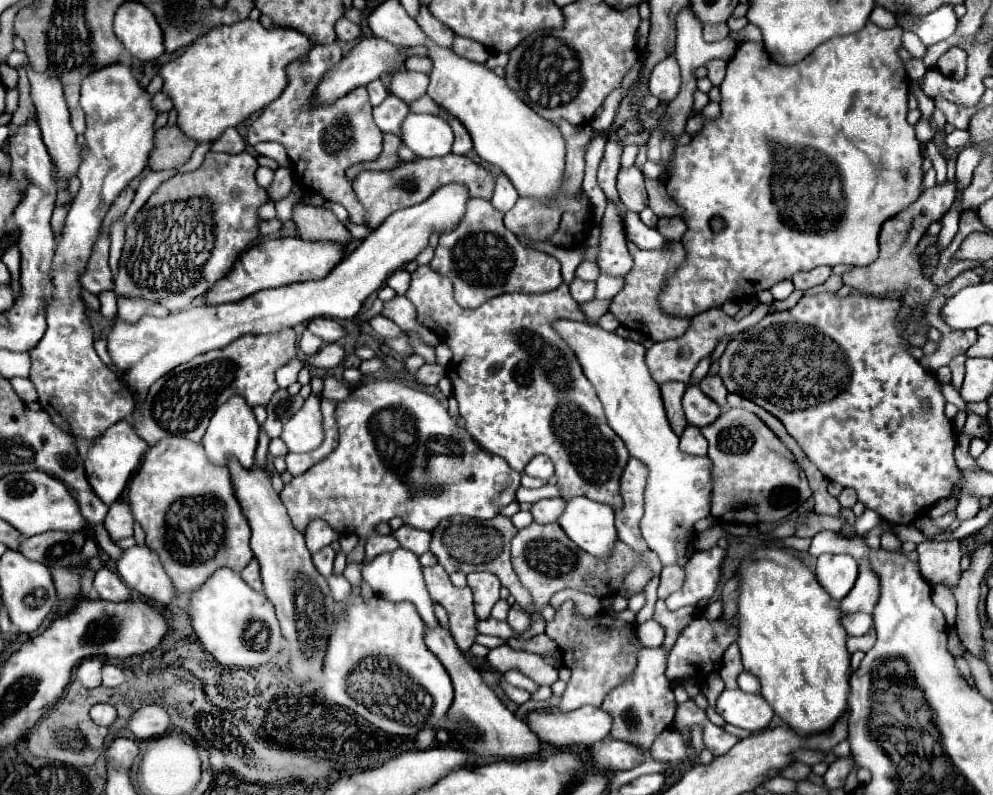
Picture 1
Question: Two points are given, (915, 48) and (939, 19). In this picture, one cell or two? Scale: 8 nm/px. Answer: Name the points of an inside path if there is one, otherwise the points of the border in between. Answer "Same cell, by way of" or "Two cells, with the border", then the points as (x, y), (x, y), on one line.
Two cells, with the border (903, 31), (914, 32), (914, 34), (916, 34), (916, 36), (918, 36), (918, 38), (920, 38), (920, 40), (922, 41), (922, 44), (928, 47)

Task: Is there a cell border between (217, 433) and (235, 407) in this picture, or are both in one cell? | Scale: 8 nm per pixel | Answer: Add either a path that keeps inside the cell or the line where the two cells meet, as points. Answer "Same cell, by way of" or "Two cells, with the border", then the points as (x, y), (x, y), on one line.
Same cell, by way of (226, 418)

